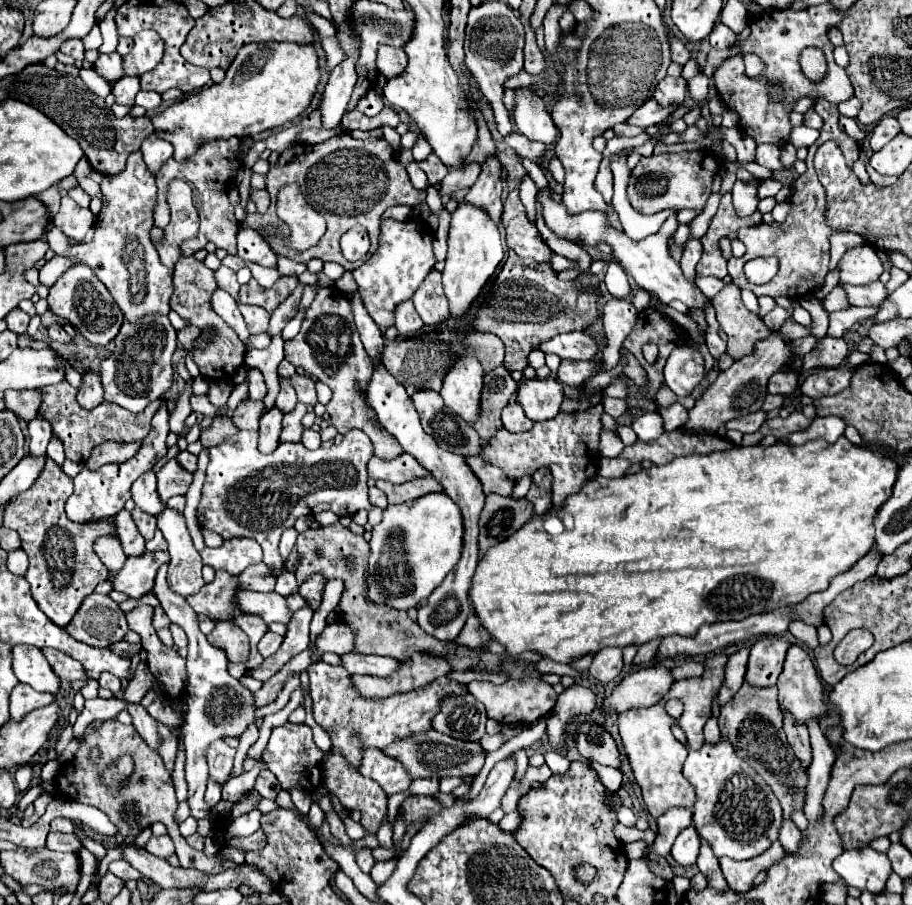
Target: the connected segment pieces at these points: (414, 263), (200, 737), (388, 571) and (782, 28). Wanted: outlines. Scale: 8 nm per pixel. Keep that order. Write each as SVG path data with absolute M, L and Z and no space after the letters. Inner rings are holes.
M412 219L402 223L398 221L382 223L380 245L376 253L368 257L358 269L352 271L358 283L358 293L364 301L364 307L382 331L394 325L394 307L414 295L420 283L428 277L434 263L436 263L436 257L432 251L432 233L426 225L416 223Z
M164 563L158 569L154 593L156 593L162 609L170 617L170 621L180 625L188 635L188 663L186 663L188 665L188 685L186 685L186 695L184 695L188 711L184 717L186 721L182 727L182 735L184 735L184 743L186 743L188 803L192 809L192 817L204 819L210 815L210 809L204 803L204 791L206 791L206 781L208 781L206 745L210 745L218 739L226 739L226 737L238 739L250 727L250 723L256 721L258 709L254 709L254 693L250 689L246 689L240 683L240 679L230 677L226 653L222 653L222 649L214 649L214 645L210 645L206 641L206 635L198 627L200 623L198 623L198 615L194 613L194 609L186 603L184 597L178 597L176 593L172 593L168 589L166 571L168 571L168 565Z
M428 493L402 505L388 505L384 519L372 529L370 539L370 577L368 577L368 599L374 603L386 603L394 609L408 611L420 599L426 599L454 569L462 557L464 545L464 521L458 505L446 497L446 493Z
M830 1L822 5L814 5L802 11L764 11L762 15L750 21L752 33L742 41L742 53L756 53L762 61L766 61L766 73L760 79L748 79L744 73L744 59L736 55L724 61L714 71L716 89L726 103L726 107L734 109L740 115L740 129L754 137L756 143L772 143L786 145L790 139L790 121L788 113L798 97L814 97L824 95L832 103L842 103L852 97L852 85L846 71L836 65L833 58L834 46L826 37L828 27L838 25L846 15L844 9L836 9ZM806 47L818 47L824 52L827 61L826 77L822 81L806 81L806 75L800 69L800 53Z

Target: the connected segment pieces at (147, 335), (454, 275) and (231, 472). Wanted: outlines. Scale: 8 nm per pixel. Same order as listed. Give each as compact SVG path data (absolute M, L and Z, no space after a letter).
M148 315L136 325L124 321L120 333L114 337L114 345L114 353L100 363L104 399L118 403L132 413L140 413L148 403L158 401L172 385L172 355L176 351L176 331L170 325L168 317Z
M462 201L458 209L452 213L450 233L448 233L448 257L446 257L446 267L442 271L444 293L450 301L452 315L464 315L468 311L470 303L478 297L480 289L496 271L502 257L504 257L504 239L500 235L498 225L490 221L486 209L478 209Z
M354 429L344 435L340 445L326 445L320 449L306 449L302 443L278 443L274 453L262 453L258 449L258 431L240 431L230 441L210 449L210 463L206 469L206 481L202 489L202 499L196 509L196 523L202 529L210 529L224 539L230 537L250 537L260 543L263 550L263 562L270 565L272 571L284 567L284 559L278 551L280 535L284 529L292 527L294 521L302 515L314 515L320 511L334 511L336 515L354 515L360 509L372 511L374 505L368 499L368 477L366 463L374 455L372 441L366 433Z

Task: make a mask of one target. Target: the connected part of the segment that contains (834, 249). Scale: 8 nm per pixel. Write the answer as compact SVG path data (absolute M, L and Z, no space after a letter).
M838 232L830 236L830 271L834 270L841 257L849 249L858 247L861 245L866 245L865 239L855 233L851 232Z

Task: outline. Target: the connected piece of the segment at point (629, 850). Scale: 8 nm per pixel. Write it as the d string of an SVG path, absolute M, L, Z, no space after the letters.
M635 841L624 846L624 851L626 851L626 857L629 860L642 858L644 850L646 848L646 843L644 841Z

